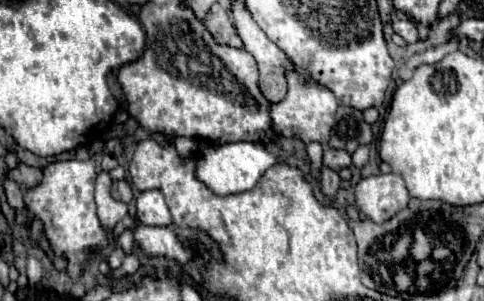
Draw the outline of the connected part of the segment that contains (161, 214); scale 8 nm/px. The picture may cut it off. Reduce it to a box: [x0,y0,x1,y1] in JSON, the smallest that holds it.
[136,190,172,226]

